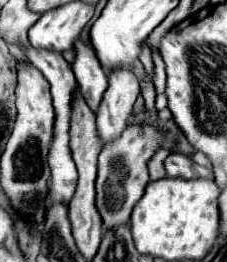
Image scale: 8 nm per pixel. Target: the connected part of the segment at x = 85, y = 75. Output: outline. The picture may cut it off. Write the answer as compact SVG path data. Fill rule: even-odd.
M76 42L76 60L72 64L76 82L80 86L80 92L86 100L86 104L90 106L90 110L96 114L98 106L102 102L102 96L108 88L108 76L102 70L94 50L90 50L84 42Z

